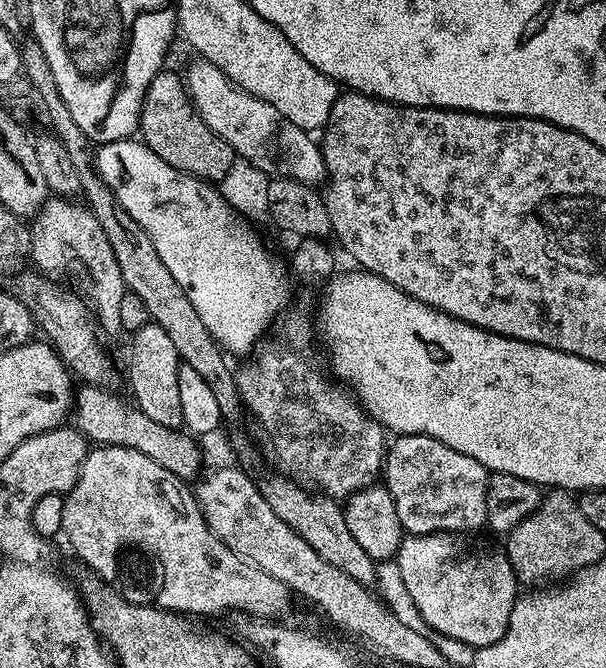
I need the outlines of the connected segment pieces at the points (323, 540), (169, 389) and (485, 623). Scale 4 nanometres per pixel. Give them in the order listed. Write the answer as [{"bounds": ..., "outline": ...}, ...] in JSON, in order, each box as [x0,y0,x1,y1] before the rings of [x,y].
[{"bounds":[258,472,376,585],"outline":[[[264,472],[258,476],[260,493],[266,498],[266,502],[270,502],[270,510],[274,510],[274,514],[278,514],[278,518],[282,518],[282,522],[286,522],[290,530],[306,538],[306,542],[310,542],[310,546],[318,550],[320,557],[330,562],[330,566],[346,573],[359,584],[375,585],[376,562],[370,558],[370,554],[366,554],[366,550],[362,550],[362,546],[358,546],[357,540],[350,535],[343,507],[331,496],[317,494],[283,474],[272,472]]]},{"bounds":[128,323,184,429],"outline":[[[149,323],[137,332],[131,333],[132,349],[128,352],[128,384],[132,387],[131,399],[136,407],[158,422],[158,426],[179,429],[184,423],[182,401],[178,395],[178,370],[182,363],[178,350],[174,350],[174,341],[162,326]]]},{"bounds":[394,532,518,649],"outline":[[[431,532],[429,536],[408,534],[400,541],[400,548],[396,551],[394,559],[401,570],[406,589],[414,600],[414,606],[418,608],[418,614],[428,623],[433,633],[458,639],[474,649],[485,648],[498,642],[498,638],[506,634],[510,610],[514,610],[518,595],[518,581],[503,551],[468,548],[464,540],[467,539],[450,532]]]}]

